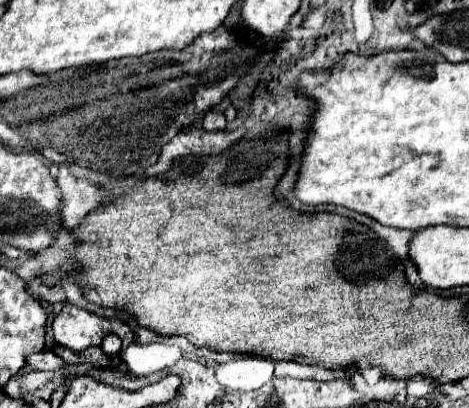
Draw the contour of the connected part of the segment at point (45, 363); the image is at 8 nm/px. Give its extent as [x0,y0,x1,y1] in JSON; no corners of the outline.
[26,351,64,371]

